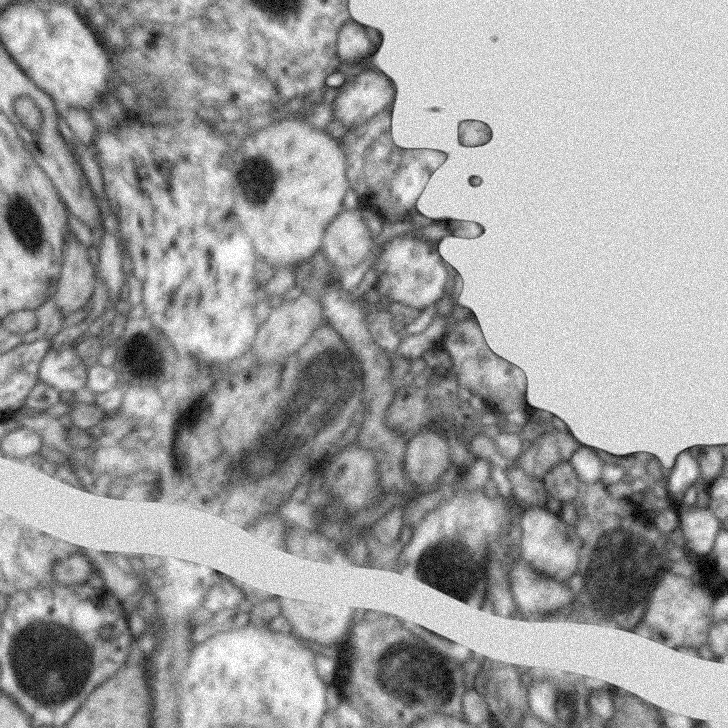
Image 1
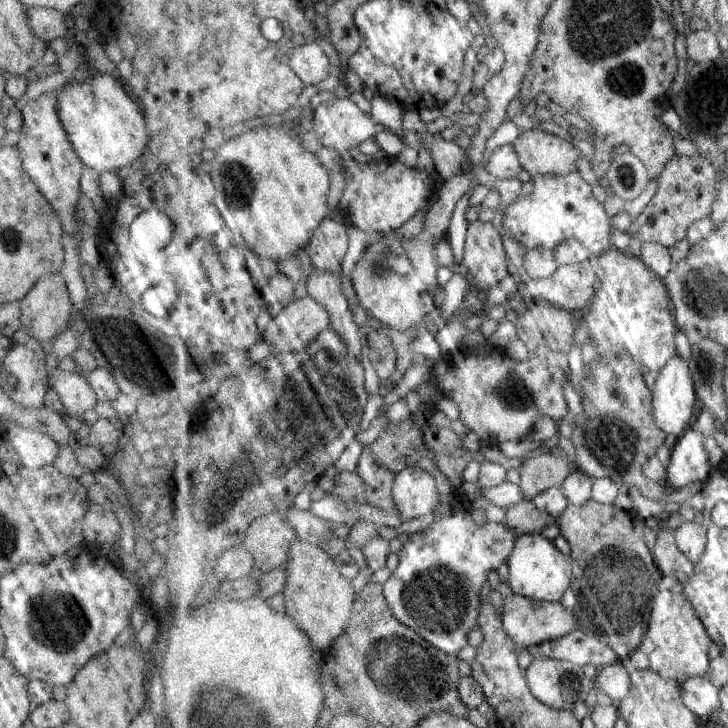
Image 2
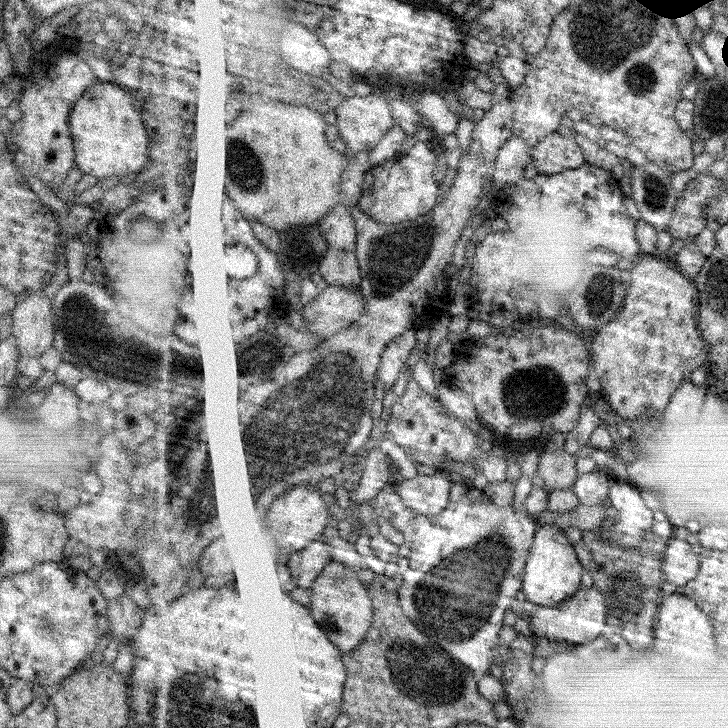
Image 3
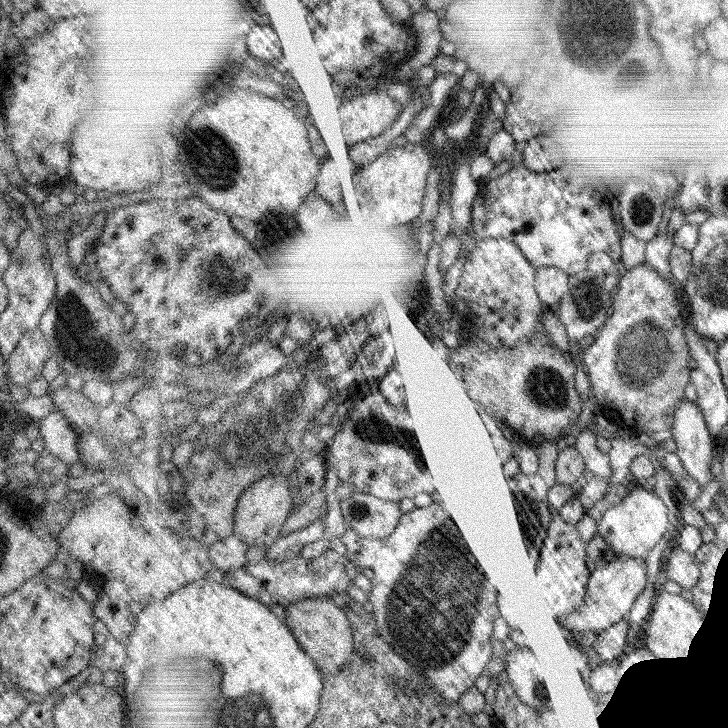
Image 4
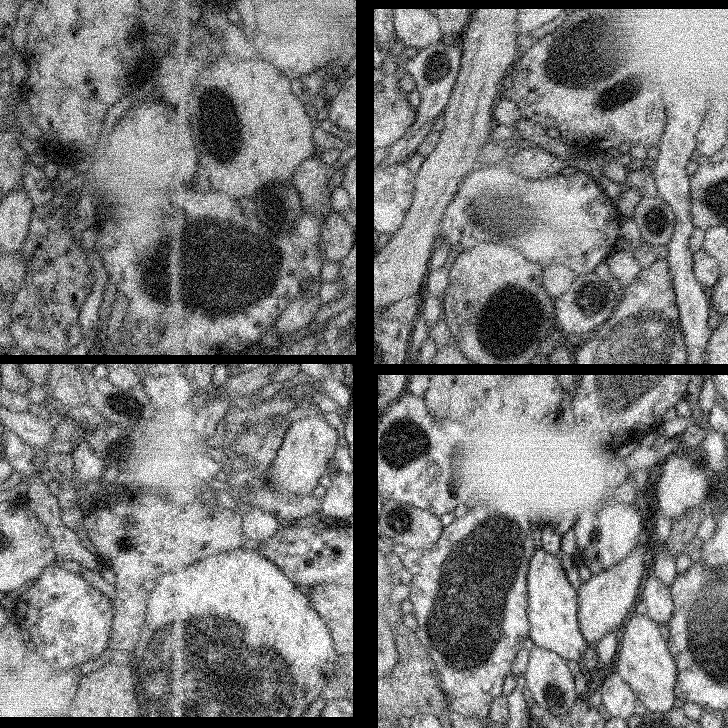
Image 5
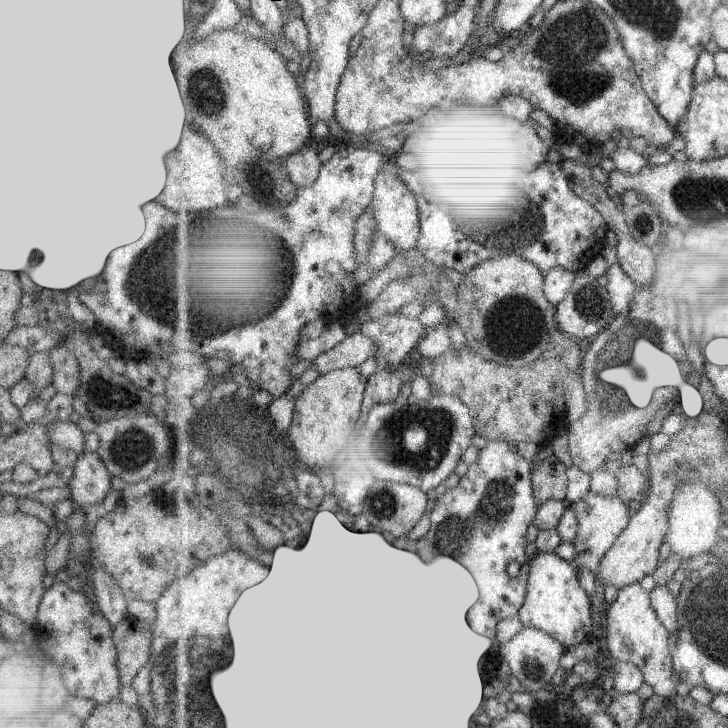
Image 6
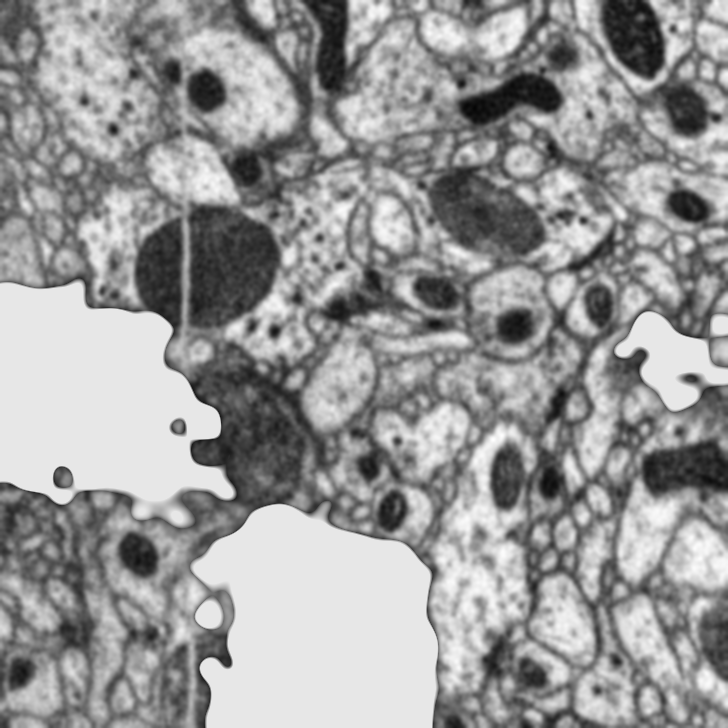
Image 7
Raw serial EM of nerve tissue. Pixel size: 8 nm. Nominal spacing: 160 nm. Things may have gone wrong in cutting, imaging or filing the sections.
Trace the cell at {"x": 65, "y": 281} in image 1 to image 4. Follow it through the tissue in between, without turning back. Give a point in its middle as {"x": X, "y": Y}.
{"x": 26, "y": 362}

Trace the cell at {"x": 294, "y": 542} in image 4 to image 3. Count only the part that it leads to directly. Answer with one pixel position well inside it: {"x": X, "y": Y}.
{"x": 306, "y": 566}

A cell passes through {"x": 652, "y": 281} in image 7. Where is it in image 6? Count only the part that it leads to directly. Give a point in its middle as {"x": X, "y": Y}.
{"x": 640, "y": 261}

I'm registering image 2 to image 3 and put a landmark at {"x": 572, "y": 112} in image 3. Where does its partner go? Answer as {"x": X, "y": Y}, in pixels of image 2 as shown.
{"x": 556, "y": 114}

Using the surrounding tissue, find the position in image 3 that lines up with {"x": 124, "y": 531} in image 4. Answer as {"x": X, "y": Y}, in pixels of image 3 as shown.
{"x": 130, "y": 523}

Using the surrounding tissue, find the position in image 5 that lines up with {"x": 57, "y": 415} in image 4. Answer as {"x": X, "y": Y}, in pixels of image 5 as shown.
{"x": 73, "y": 412}

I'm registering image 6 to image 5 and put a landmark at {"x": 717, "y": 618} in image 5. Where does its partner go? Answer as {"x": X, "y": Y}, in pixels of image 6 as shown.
{"x": 721, "y": 600}

